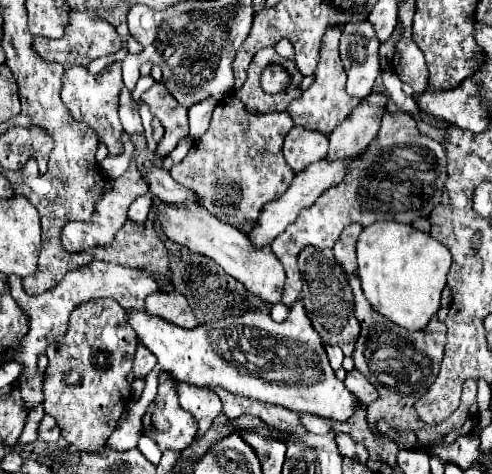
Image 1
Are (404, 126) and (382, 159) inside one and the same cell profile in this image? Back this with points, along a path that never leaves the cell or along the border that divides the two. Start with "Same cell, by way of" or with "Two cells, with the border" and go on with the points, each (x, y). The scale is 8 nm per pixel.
Same cell, by way of (389, 139)

